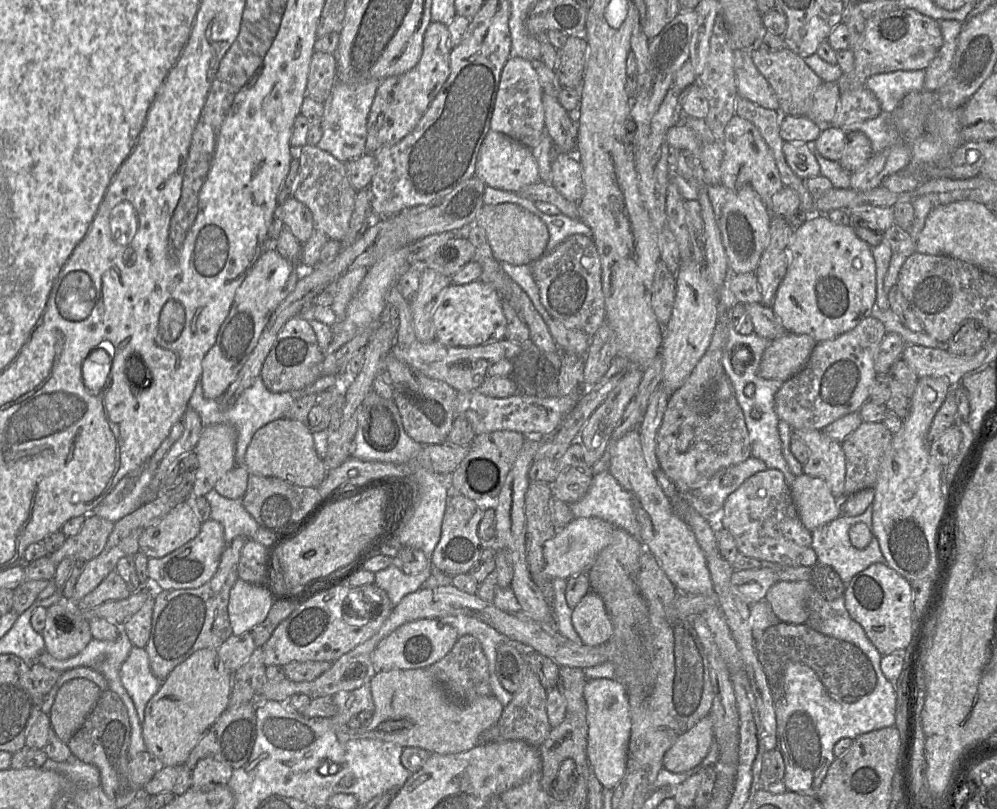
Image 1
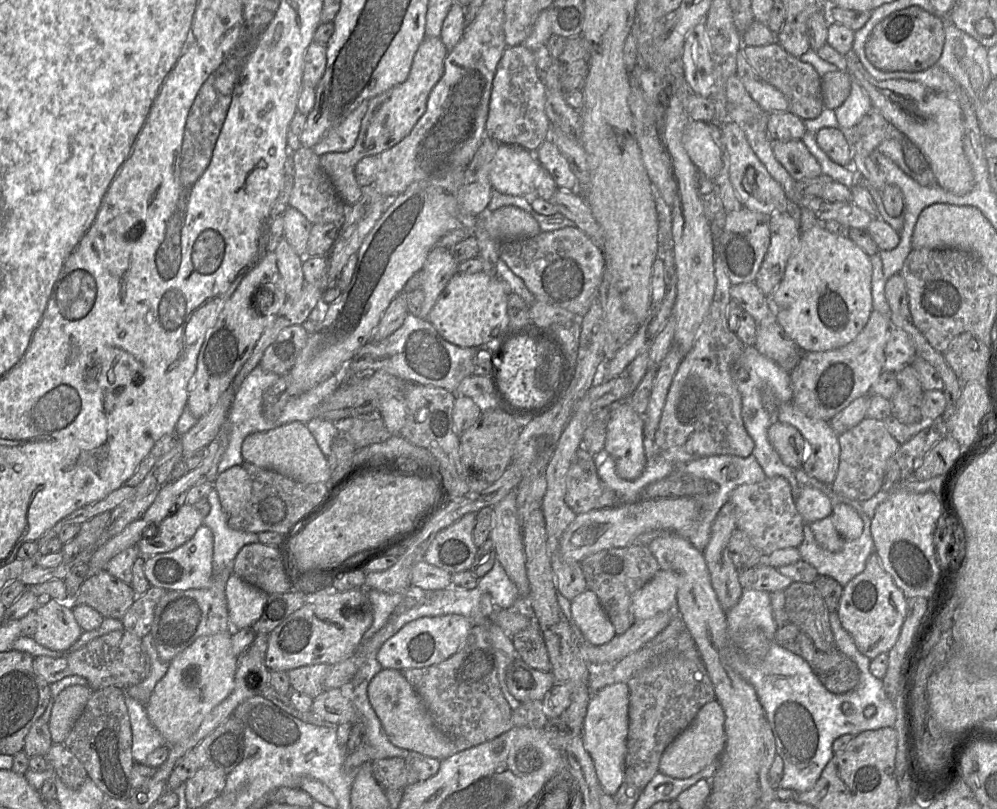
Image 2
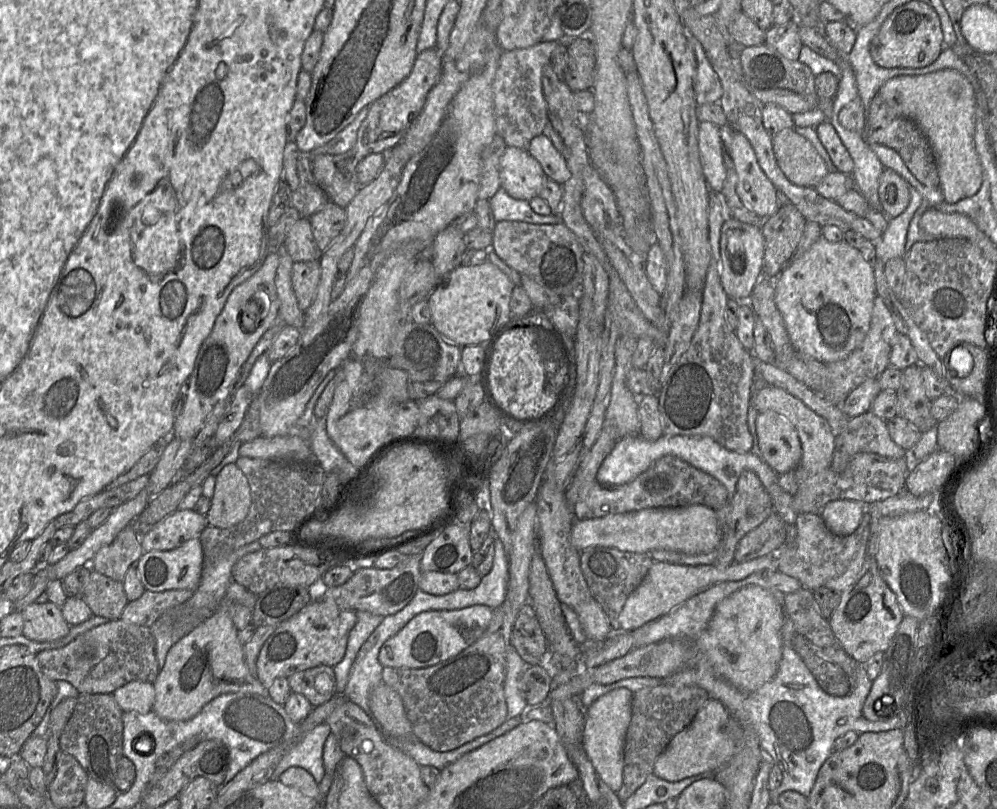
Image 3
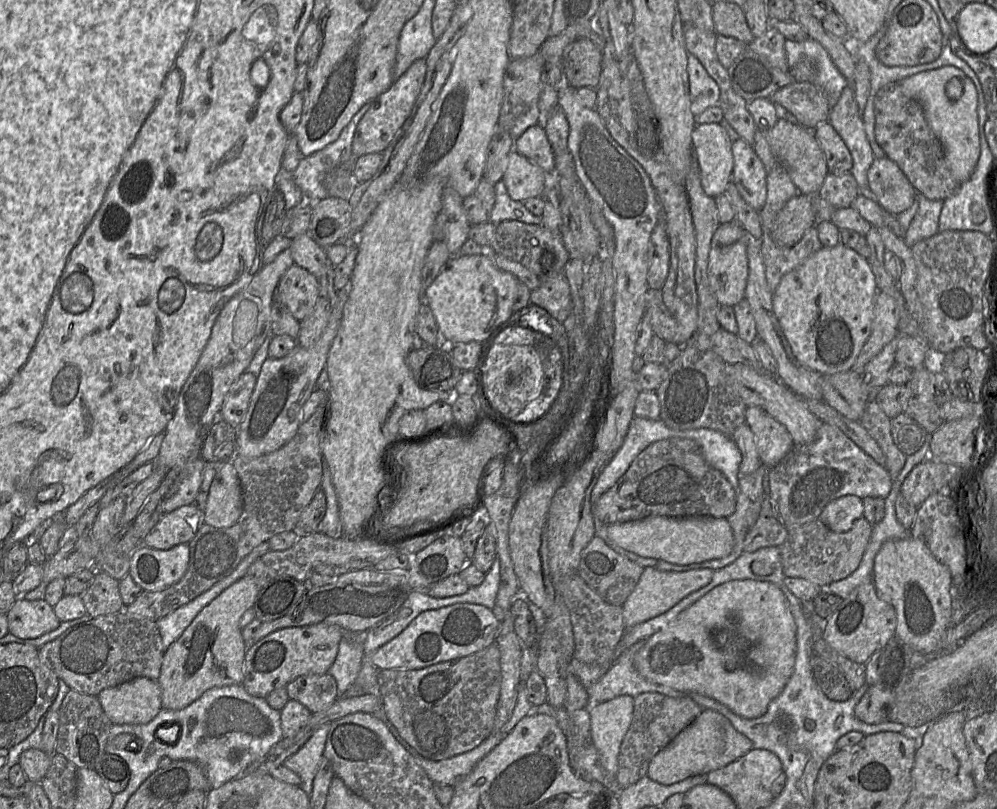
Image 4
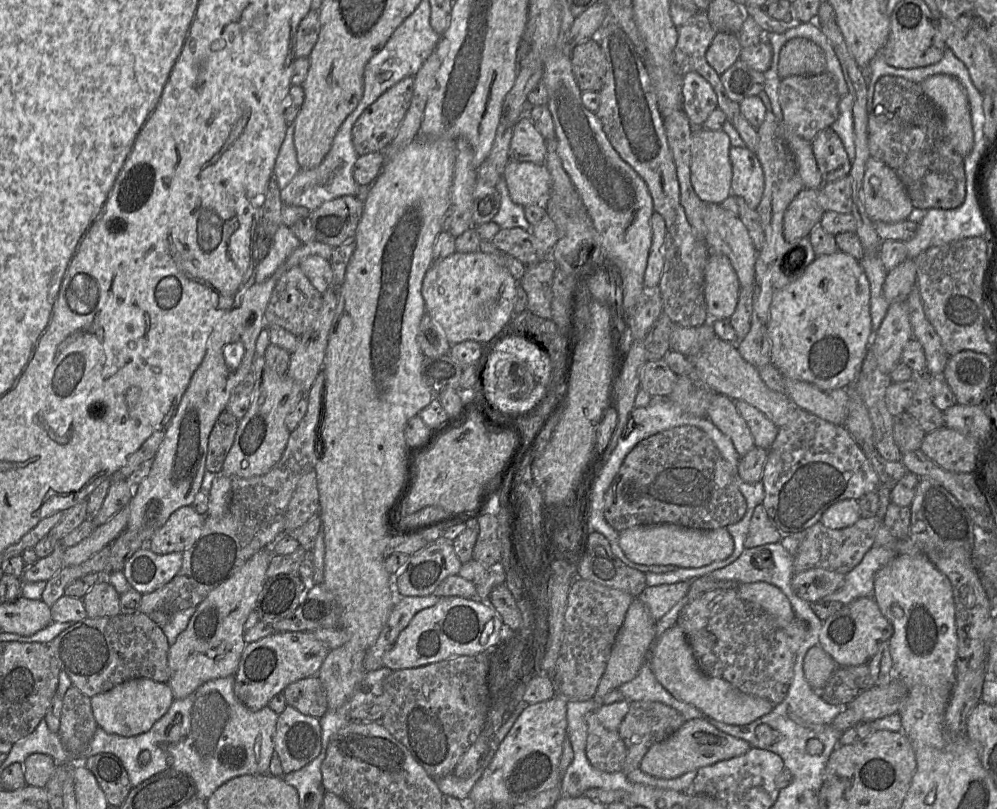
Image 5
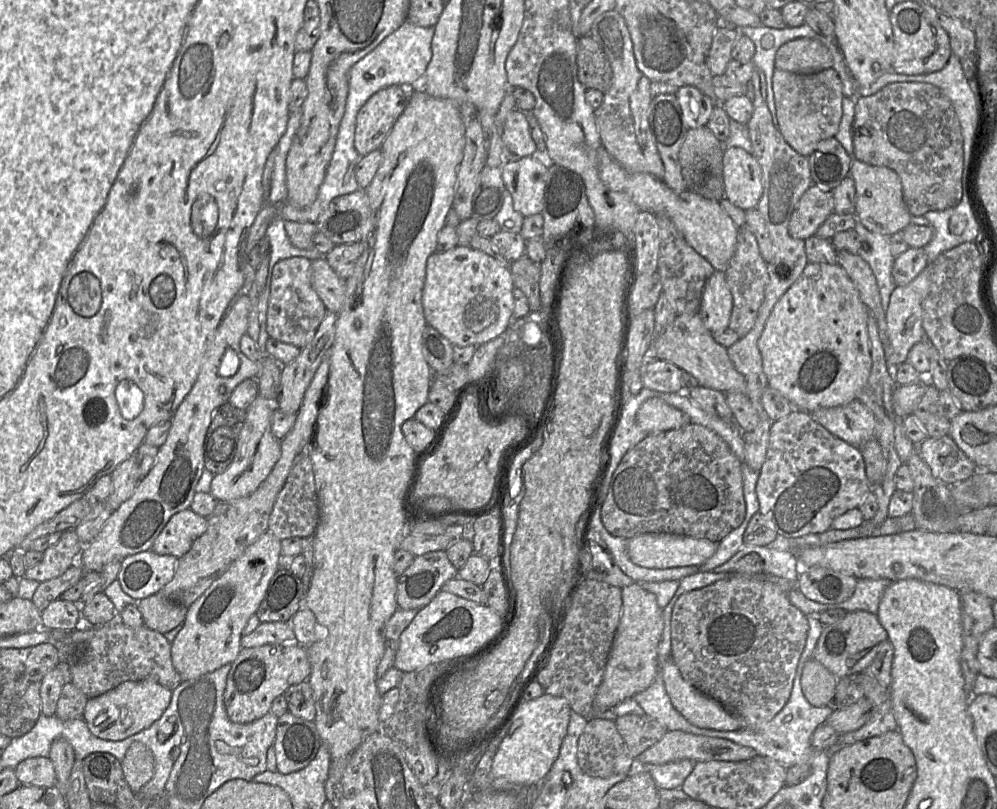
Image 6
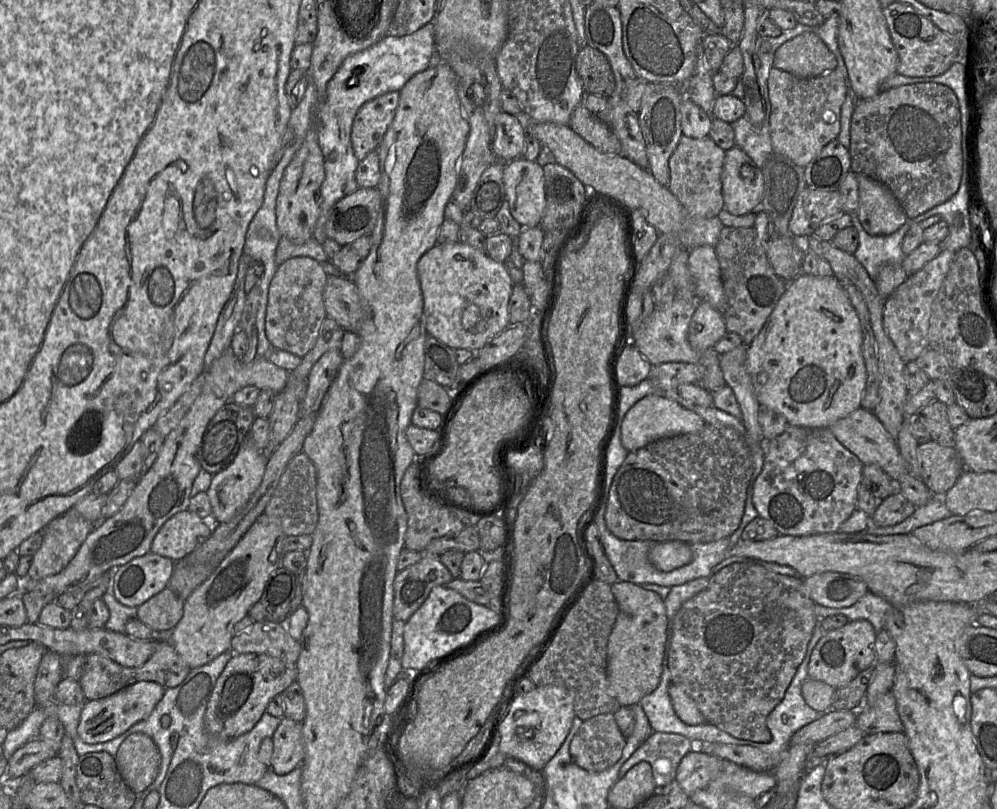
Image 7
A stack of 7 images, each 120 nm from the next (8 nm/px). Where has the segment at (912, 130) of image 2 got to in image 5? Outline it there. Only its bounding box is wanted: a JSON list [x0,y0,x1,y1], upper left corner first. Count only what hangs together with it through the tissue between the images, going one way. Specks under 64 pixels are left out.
[920,74,974,158]

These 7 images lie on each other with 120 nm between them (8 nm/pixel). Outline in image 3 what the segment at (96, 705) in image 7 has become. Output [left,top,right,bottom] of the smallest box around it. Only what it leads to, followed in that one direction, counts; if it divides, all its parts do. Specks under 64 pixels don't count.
[112,681,155,714]

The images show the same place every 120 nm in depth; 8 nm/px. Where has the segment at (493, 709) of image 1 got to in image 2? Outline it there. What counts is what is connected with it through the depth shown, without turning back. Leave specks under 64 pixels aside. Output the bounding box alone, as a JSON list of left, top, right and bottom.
[367,669,458,760]

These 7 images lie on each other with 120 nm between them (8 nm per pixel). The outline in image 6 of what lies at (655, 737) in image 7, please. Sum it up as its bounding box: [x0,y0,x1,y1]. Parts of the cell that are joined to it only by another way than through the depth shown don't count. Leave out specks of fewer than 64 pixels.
[626,758,695,789]

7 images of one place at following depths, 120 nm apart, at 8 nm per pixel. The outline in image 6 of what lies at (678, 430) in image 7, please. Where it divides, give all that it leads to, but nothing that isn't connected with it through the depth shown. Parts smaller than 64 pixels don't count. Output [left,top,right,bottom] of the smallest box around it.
[636,397,689,434]

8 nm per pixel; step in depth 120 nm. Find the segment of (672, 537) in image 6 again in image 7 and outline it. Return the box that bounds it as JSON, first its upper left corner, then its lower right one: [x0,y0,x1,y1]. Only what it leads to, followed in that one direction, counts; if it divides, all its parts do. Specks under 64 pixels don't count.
[649,540,692,571]

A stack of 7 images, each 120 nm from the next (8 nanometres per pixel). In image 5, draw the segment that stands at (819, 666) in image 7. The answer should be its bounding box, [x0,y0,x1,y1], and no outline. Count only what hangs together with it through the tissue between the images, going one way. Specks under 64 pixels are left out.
[819,597,893,666]

